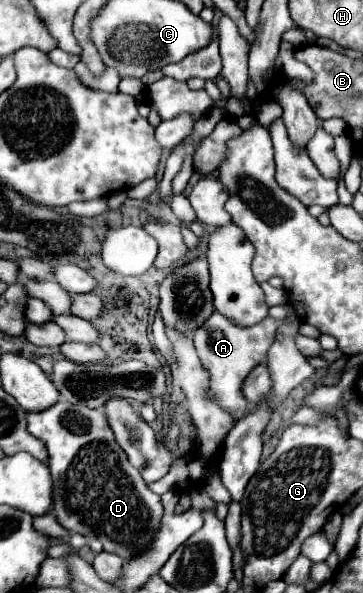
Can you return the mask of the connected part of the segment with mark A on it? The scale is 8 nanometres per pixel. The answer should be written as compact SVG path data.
M212 313L212 317L208 317L208 321L204 321L204 325L200 329L196 329L196 333L194 333L196 353L198 353L204 369L210 375L206 395L214 403L218 403L224 411L228 411L234 421L240 421L242 417L252 413L246 397L242 397L242 383L248 377L248 373L266 359L268 349L276 335L276 327L278 327L278 321L272 317L266 317L264 321L260 321L254 327L240 329L240 327L234 327L220 313Z

